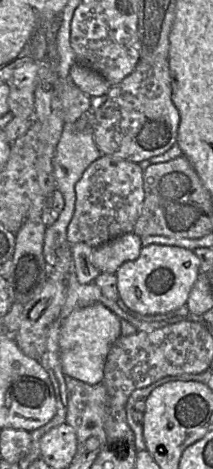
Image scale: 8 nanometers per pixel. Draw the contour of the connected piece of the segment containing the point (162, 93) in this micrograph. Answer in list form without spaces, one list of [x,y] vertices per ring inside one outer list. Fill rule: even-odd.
[[[168,59],[139,60],[134,70],[127,77],[120,83],[111,85],[105,101],[88,115],[92,118],[94,142],[102,155],[122,158],[138,164],[169,150],[177,140],[180,115],[172,101]]]

